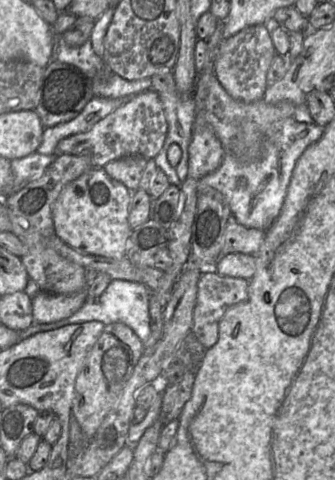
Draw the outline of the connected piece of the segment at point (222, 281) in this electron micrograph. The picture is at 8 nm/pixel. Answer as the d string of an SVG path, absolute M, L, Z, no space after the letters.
M217 272L201 274L193 312L192 332L209 349L219 337L219 323L227 309L248 298L249 280L222 276Z

